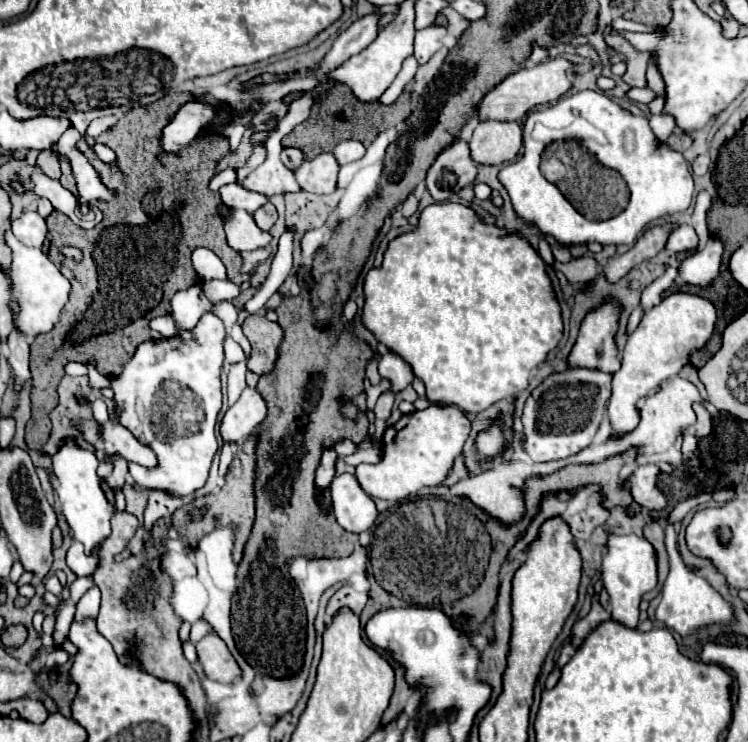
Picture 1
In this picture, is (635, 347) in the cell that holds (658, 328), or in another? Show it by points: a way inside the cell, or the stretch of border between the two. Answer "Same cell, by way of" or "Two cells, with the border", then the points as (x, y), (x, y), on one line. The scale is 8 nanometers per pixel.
Same cell, by way of (648, 338)

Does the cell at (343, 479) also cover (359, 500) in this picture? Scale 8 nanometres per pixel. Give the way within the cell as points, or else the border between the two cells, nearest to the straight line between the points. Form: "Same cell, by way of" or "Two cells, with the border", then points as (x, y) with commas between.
Same cell, by way of (354, 490)

